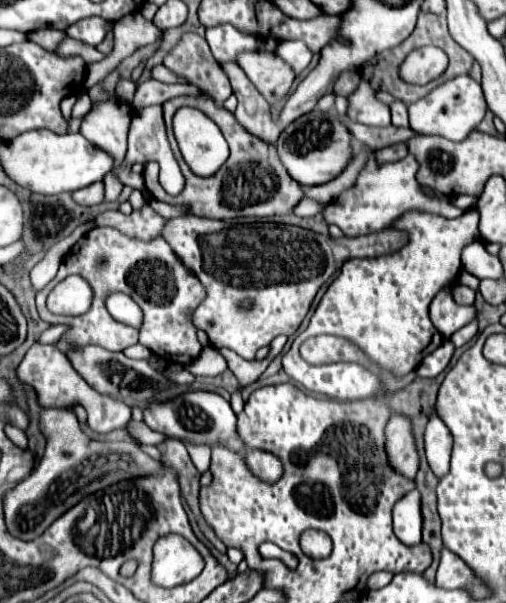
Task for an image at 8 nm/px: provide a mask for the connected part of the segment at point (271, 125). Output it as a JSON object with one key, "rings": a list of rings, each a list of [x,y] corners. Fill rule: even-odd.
{"rings":[[[227,61],[221,67],[227,73],[233,93],[239,99],[235,119],[241,123],[241,127],[245,127],[245,131],[273,145],[281,133],[281,127],[269,117],[269,103],[263,99],[263,95],[259,95],[255,85],[247,79],[237,63]]]}

